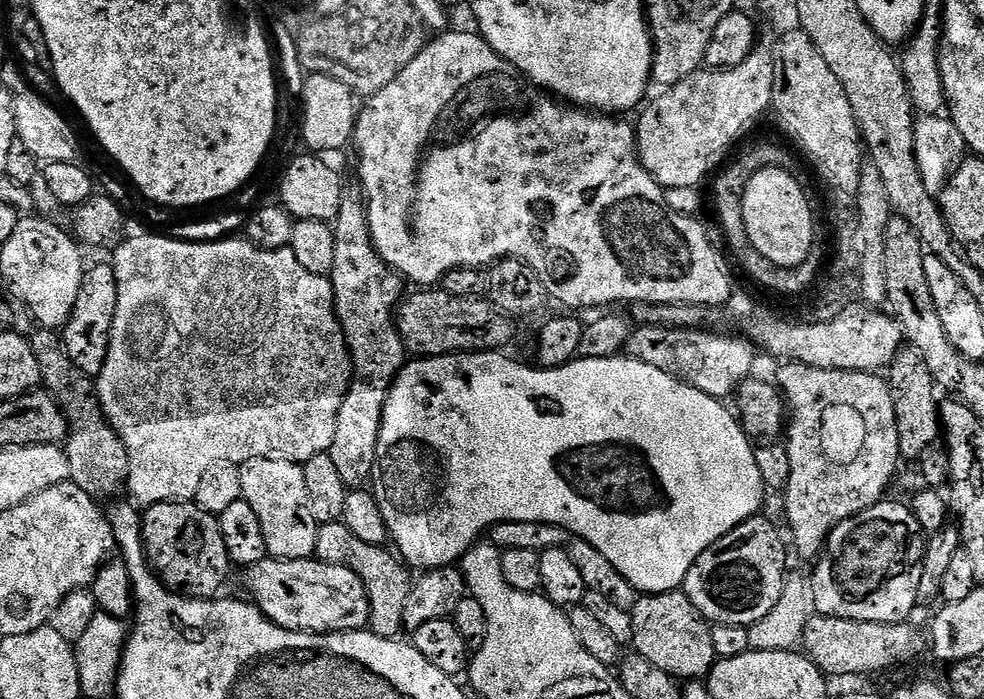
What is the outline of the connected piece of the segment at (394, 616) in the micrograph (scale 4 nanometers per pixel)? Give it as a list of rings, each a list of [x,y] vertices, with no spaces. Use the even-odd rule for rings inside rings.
[[[324,522],[317,530],[315,559],[327,564],[346,566],[358,574],[368,591],[368,622],[367,627],[382,638],[391,640],[401,635],[404,628],[402,610],[405,608],[406,596],[409,594],[414,576],[411,571],[388,548],[362,542],[350,532],[343,522]]]

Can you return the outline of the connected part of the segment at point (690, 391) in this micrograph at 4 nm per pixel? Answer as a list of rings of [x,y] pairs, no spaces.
[[[489,350],[487,352],[453,354],[451,356],[416,358],[411,362],[405,363],[404,367],[401,368],[398,375],[396,375],[396,381],[393,382],[392,388],[388,391],[388,397],[386,398],[384,409],[382,410],[378,446],[376,447],[376,464],[372,467],[370,477],[370,491],[372,495],[376,497],[378,510],[381,511],[381,520],[385,523],[385,529],[388,531],[387,539],[391,541],[392,544],[393,542],[396,543],[397,549],[395,548],[395,551],[398,553],[399,559],[403,561],[409,569],[427,570],[455,565],[457,561],[463,557],[464,553],[483,537],[480,535],[482,535],[484,531],[485,535],[489,530],[495,528],[497,524],[542,522],[543,524],[553,524],[559,528],[565,528],[573,537],[590,542],[590,546],[597,548],[597,550],[612,563],[614,570],[618,570],[618,574],[622,574],[622,578],[626,578],[626,582],[632,584],[637,593],[655,594],[658,592],[675,592],[683,585],[686,574],[690,570],[690,566],[694,566],[694,562],[698,558],[698,554],[702,554],[702,550],[706,550],[711,544],[718,542],[718,538],[722,538],[730,530],[734,530],[743,520],[751,520],[753,516],[761,511],[760,503],[764,500],[766,487],[756,466],[754,448],[748,445],[748,443],[750,443],[749,437],[746,435],[744,429],[740,427],[737,417],[733,415],[733,413],[731,416],[731,414],[723,408],[724,404],[721,403],[719,399],[699,392],[698,389],[694,389],[690,385],[676,380],[670,374],[655,369],[654,366],[647,365],[646,362],[629,359],[628,356],[624,354],[607,356],[606,358],[575,358],[567,364],[562,365],[560,368],[543,368],[539,366],[527,368],[526,365],[519,364],[518,361],[511,360],[508,356],[500,355],[504,354],[496,350]]]

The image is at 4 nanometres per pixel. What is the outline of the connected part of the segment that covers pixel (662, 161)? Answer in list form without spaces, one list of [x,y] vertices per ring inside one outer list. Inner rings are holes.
[[[753,50],[738,66],[701,70],[682,78],[682,82],[665,87],[661,91],[664,93],[641,114],[640,121],[635,121],[634,124],[636,150],[645,173],[653,176],[657,184],[665,190],[700,186],[704,179],[705,181],[709,179],[708,171],[711,168],[719,169],[729,159],[728,151],[739,142],[744,128],[750,127],[764,111],[767,113],[771,109],[773,86],[772,56],[769,53]]]

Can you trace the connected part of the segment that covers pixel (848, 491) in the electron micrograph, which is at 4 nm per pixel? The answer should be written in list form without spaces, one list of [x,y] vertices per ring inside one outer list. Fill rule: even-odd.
[[[784,362],[779,365],[781,380],[778,382],[782,389],[782,395],[786,401],[787,407],[791,409],[790,423],[786,428],[786,436],[788,432],[788,442],[786,442],[787,456],[789,462],[789,478],[787,484],[783,488],[782,497],[784,497],[784,516],[788,519],[788,528],[792,531],[792,540],[790,536],[790,544],[796,547],[796,552],[804,560],[809,562],[815,561],[820,553],[824,551],[825,544],[828,543],[828,535],[832,533],[832,529],[840,524],[846,518],[857,516],[862,510],[866,510],[870,506],[879,504],[885,499],[886,492],[884,490],[888,486],[888,482],[892,478],[892,474],[896,470],[896,463],[901,463],[900,443],[895,438],[888,440],[876,440],[876,432],[882,430],[886,426],[886,422],[894,417],[894,404],[892,402],[892,391],[887,381],[878,374],[858,371],[830,371],[826,368],[808,368],[805,364],[797,364],[795,362]]]

